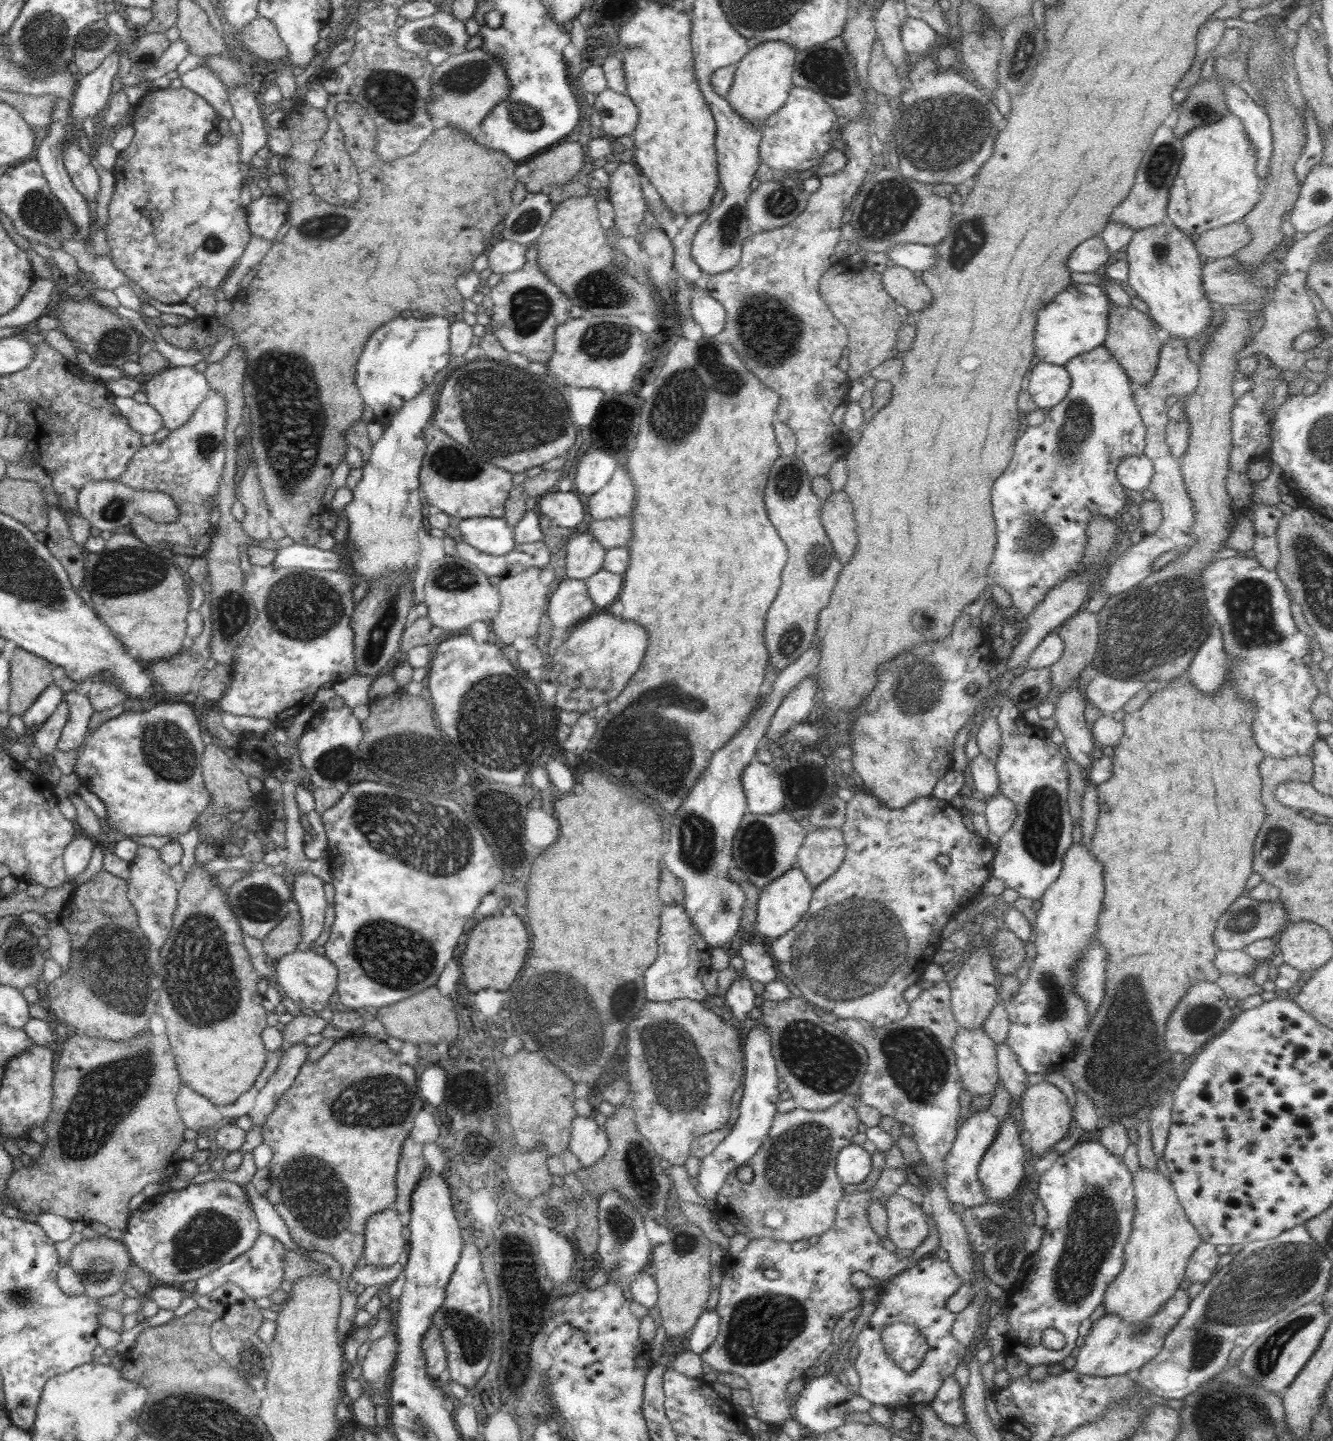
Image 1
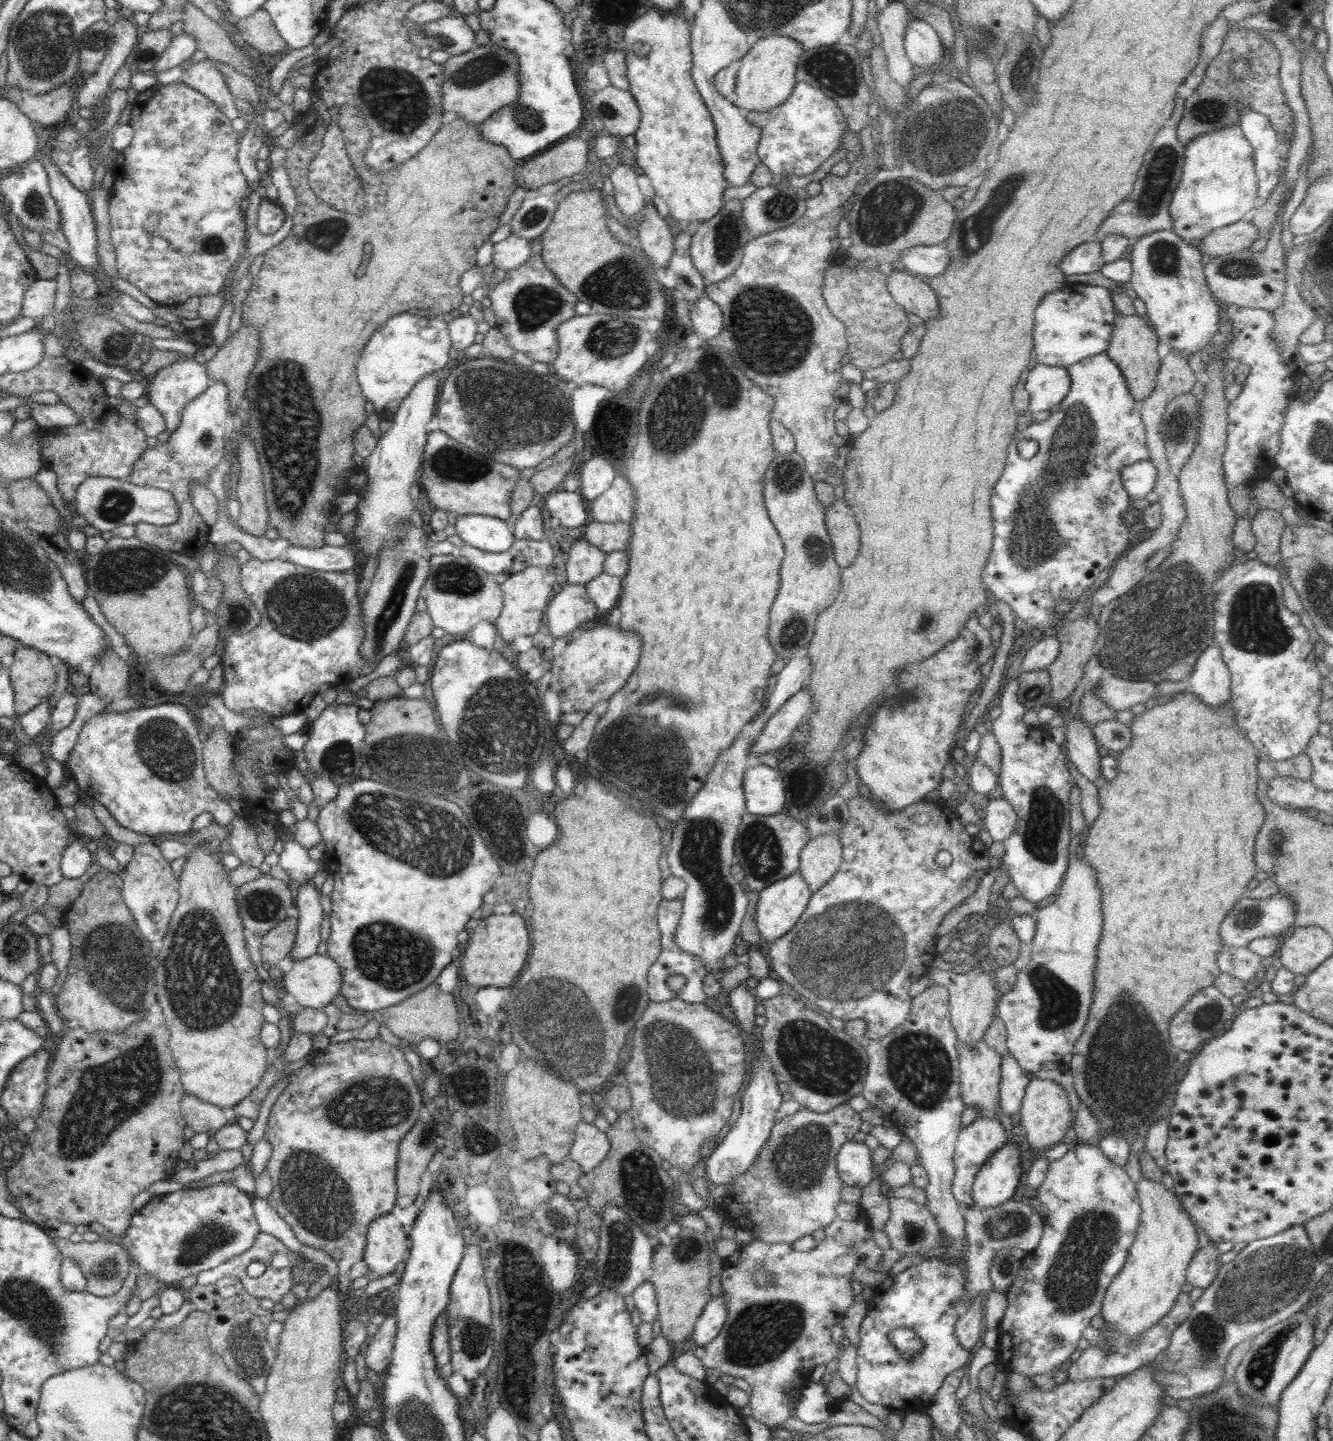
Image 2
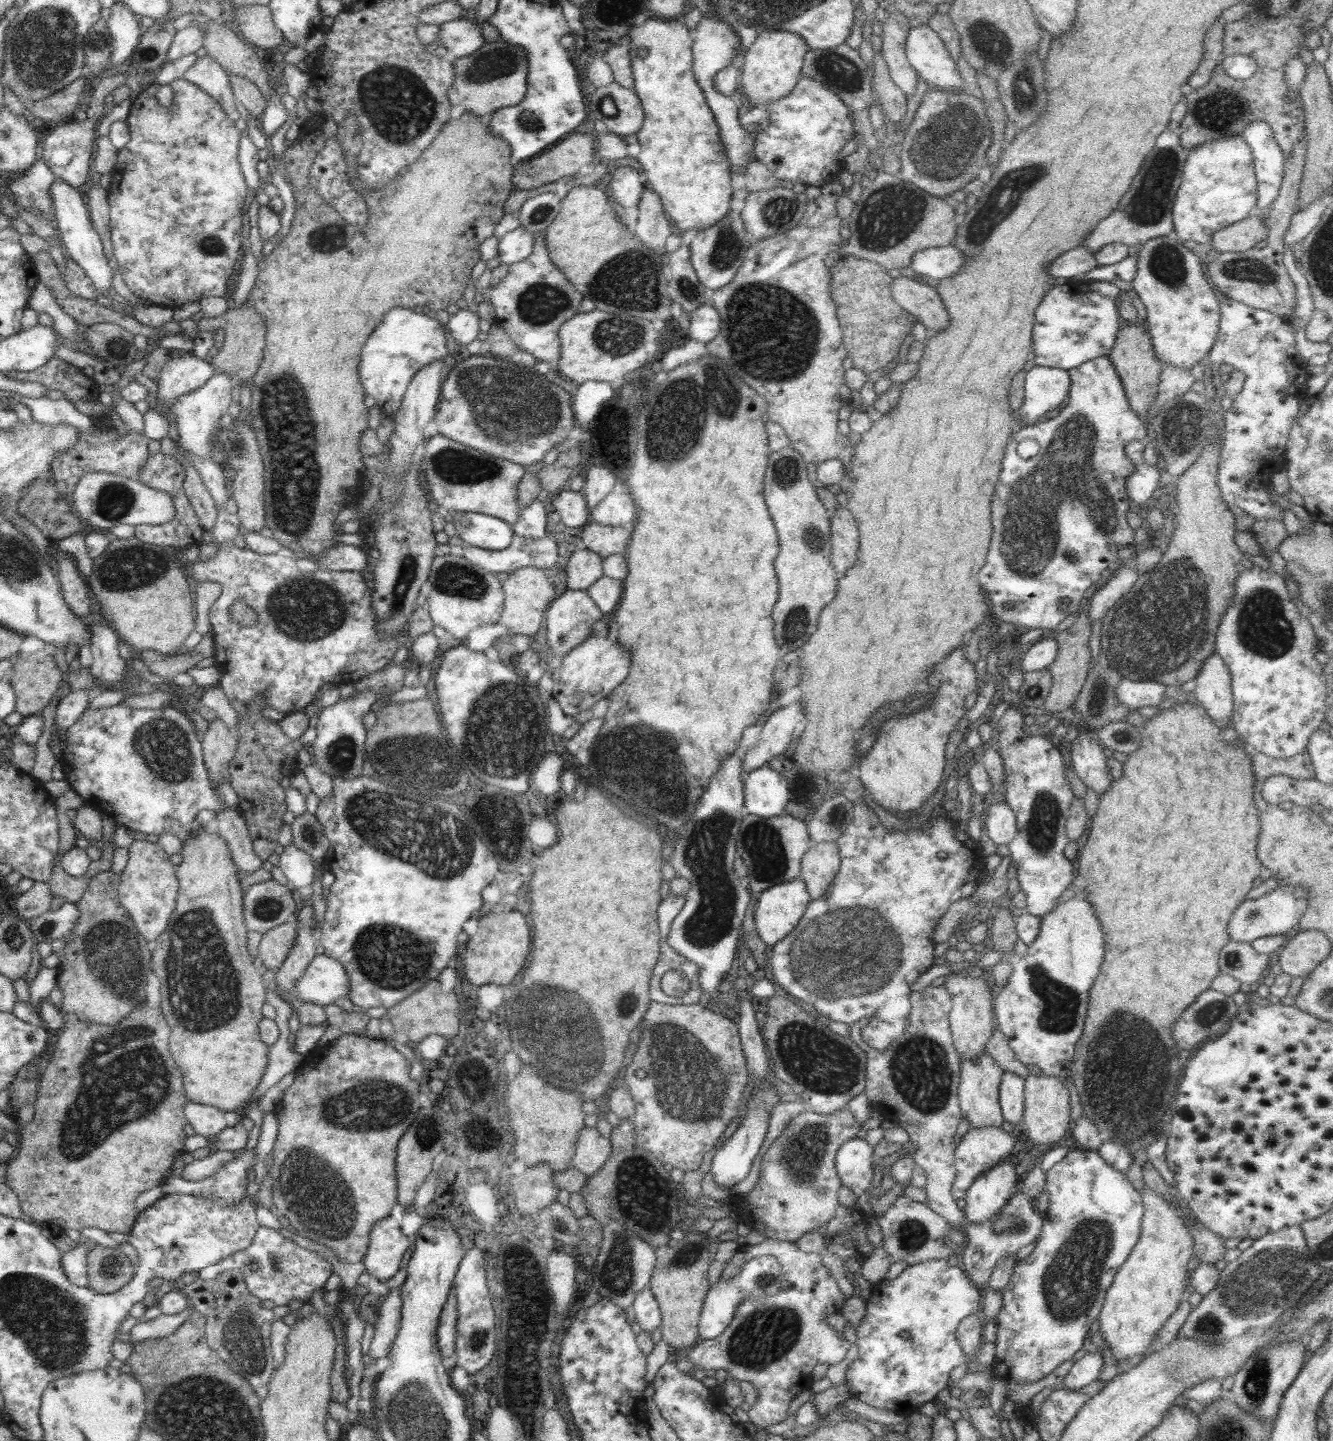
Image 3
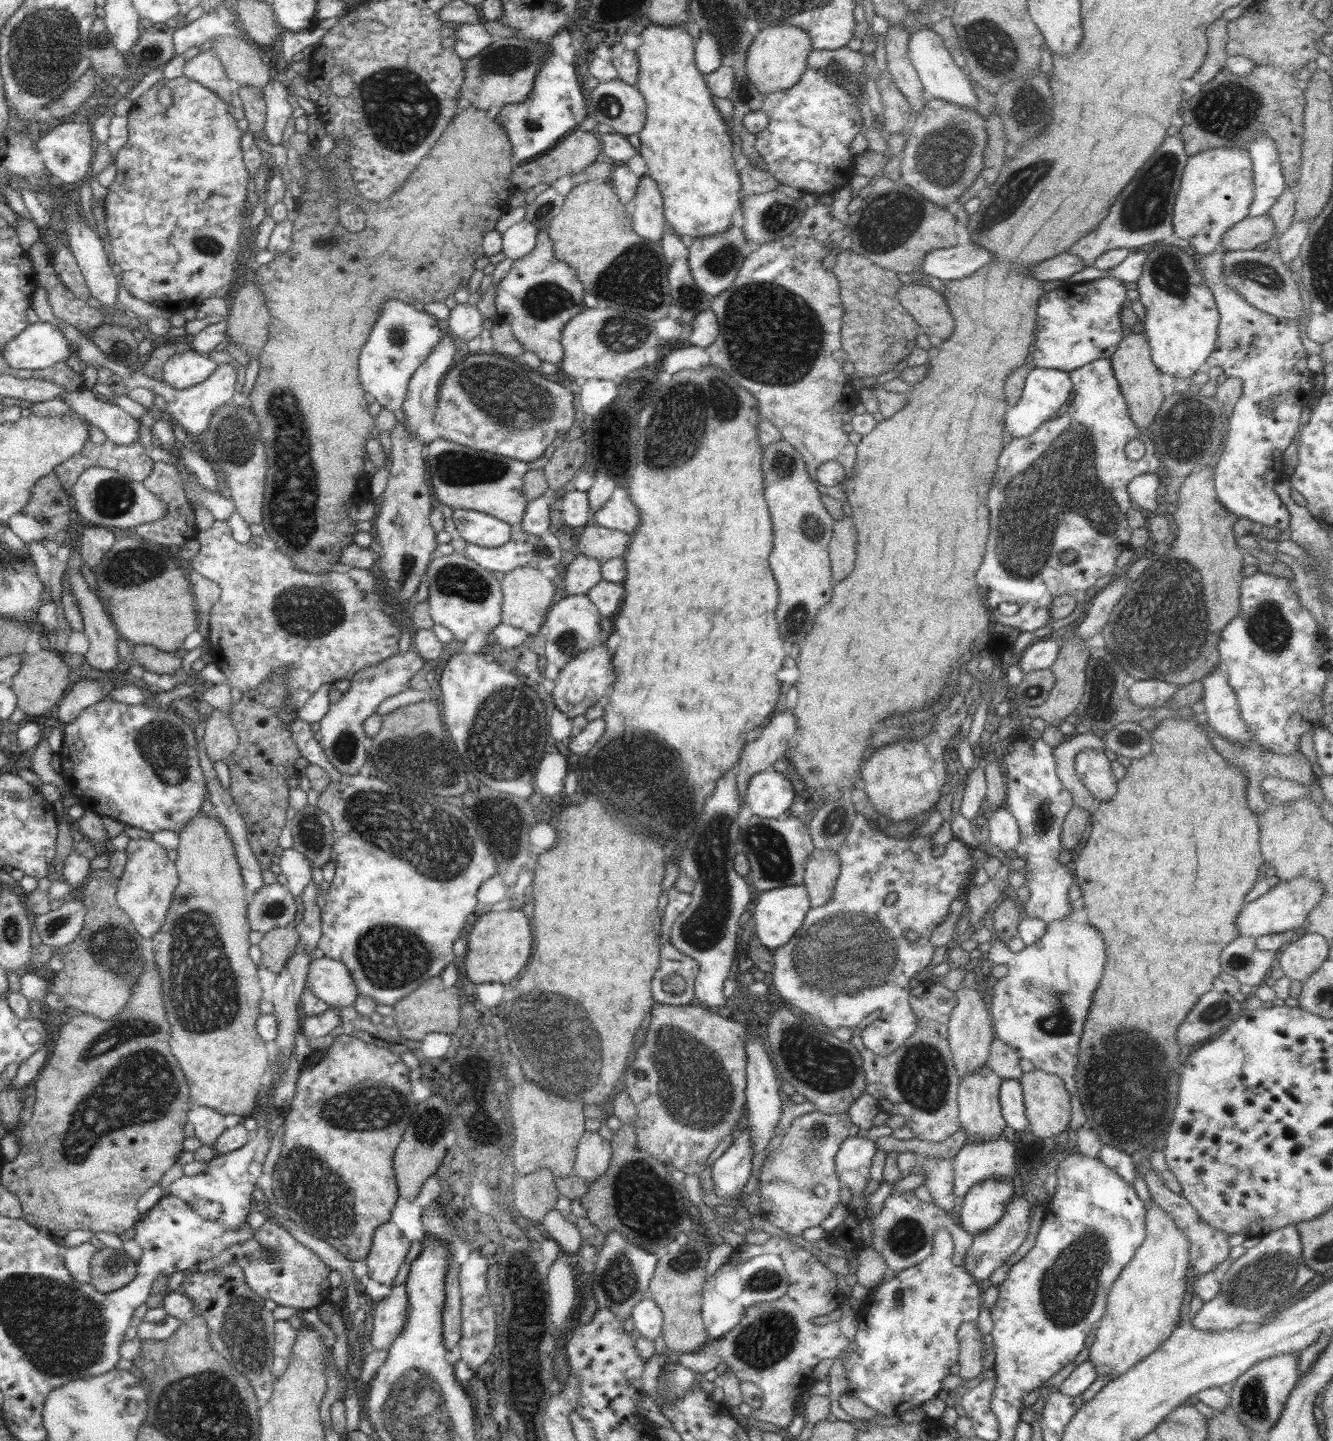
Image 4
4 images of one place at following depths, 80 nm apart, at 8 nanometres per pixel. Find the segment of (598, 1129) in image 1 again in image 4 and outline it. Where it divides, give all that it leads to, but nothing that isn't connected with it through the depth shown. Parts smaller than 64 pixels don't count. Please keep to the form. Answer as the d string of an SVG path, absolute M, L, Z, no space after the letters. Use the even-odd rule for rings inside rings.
M588 1132L579 1138L574 1174L588 1184L607 1171L611 1161L611 1141L597 1132Z

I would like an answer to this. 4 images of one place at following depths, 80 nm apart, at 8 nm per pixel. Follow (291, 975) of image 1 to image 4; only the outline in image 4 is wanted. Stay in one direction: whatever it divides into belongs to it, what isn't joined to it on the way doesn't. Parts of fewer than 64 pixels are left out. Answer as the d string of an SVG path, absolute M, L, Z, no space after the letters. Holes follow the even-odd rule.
M328 957L312 959L305 984L329 1006L354 1007L358 988L343 962Z

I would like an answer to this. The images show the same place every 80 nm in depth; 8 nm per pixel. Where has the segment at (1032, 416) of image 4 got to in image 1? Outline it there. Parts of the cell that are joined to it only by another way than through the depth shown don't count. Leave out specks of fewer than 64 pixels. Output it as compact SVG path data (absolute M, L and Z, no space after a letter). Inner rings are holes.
M1039 362L1030 372L1027 392L1038 409L1051 409L1064 400L1070 386L1070 374L1064 366Z

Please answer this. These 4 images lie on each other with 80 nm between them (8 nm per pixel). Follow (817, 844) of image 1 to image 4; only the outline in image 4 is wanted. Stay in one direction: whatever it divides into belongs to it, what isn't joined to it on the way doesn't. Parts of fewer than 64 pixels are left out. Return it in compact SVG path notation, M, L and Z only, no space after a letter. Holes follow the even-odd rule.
M815 849L806 862L804 887L808 892L810 906L824 906L836 888L840 875L840 862L835 852Z

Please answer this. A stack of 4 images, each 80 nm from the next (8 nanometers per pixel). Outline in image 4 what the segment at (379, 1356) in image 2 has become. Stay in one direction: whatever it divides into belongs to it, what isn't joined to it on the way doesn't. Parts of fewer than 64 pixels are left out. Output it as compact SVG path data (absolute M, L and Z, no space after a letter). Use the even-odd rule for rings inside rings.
M392 1285L392 1292L374 1305L374 1327L370 1347L374 1350L389 1349L406 1324L408 1297L405 1285Z

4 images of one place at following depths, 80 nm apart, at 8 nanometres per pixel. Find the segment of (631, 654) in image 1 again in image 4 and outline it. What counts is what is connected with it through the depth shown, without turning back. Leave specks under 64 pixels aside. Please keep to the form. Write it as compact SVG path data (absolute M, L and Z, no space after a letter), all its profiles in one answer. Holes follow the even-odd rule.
M594 646L576 653L560 670L555 680L552 691L555 707L564 712L571 719L578 715L584 715L590 707L593 707L602 696L606 695L608 686L617 677L615 664L606 646Z

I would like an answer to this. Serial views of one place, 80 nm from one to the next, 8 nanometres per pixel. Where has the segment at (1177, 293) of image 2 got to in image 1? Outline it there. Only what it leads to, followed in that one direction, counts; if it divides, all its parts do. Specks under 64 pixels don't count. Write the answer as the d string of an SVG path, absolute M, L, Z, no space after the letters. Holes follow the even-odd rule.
M1170 219L1155 227L1143 228L1133 232L1128 246L1124 249L1126 261L1129 264L1129 280L1126 282L1136 292L1137 297L1146 302L1149 308L1148 316L1161 326L1161 334L1170 334L1173 338L1187 344L1190 338L1200 336L1206 328L1212 326L1214 304L1206 298L1202 282L1202 264L1200 254L1190 236L1176 228Z

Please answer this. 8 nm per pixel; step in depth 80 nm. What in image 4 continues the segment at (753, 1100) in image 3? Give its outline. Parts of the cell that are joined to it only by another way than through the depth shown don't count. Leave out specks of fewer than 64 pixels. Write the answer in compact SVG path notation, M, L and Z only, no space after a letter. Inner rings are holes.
M748 1127L735 1134L731 1146L716 1159L711 1167L715 1194L726 1200L736 1198L752 1172L752 1157L755 1155Z

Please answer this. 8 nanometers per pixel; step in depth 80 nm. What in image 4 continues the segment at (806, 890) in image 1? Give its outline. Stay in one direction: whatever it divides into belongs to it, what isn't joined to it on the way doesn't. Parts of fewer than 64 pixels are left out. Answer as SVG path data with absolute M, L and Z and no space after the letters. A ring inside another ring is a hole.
M784 886L784 888L774 888L761 893L753 912L756 936L766 948L776 950L786 944L801 928L811 908L809 895L804 886Z

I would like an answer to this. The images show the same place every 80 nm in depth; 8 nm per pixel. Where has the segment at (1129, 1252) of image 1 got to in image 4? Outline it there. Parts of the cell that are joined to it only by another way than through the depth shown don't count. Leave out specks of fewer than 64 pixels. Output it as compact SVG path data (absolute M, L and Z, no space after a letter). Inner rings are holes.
M1153 1200L1147 1204L1145 1214L1146 1236L1136 1249L1132 1260L1122 1269L1112 1288L1107 1294L1107 1305L1104 1318L1100 1320L1096 1330L1096 1339L1085 1357L1094 1364L1098 1377L1108 1377L1116 1380L1130 1367L1135 1366L1144 1358L1152 1355L1166 1339L1170 1338L1179 1326L1182 1315L1186 1312L1186 1304L1191 1294L1186 1291L1186 1270L1189 1264L1189 1240L1176 1226L1168 1213Z

